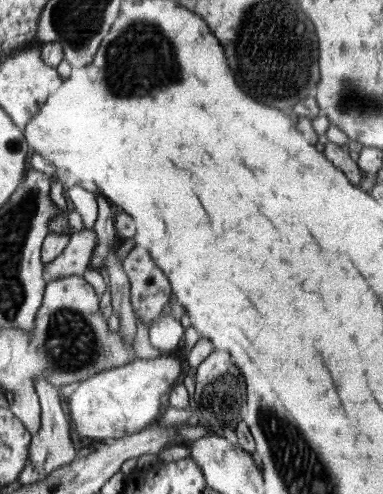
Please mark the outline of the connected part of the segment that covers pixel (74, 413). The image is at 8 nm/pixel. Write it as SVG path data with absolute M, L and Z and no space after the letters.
M158 356L154 359L136 358L128 364L99 372L90 378L80 381L80 385L68 397L68 412L70 412L70 426L76 428L78 436L87 444L89 442L111 441L124 435L131 435L142 431L146 425L153 424L160 412L160 398L170 394L170 390L187 372L187 366L174 356Z

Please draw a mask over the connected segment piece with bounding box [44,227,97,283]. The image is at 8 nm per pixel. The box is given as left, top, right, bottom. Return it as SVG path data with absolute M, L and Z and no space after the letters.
M83 227L71 233L65 249L52 262L44 265L44 280L58 280L70 275L84 276L91 266L93 250L96 246L97 234L93 229Z

